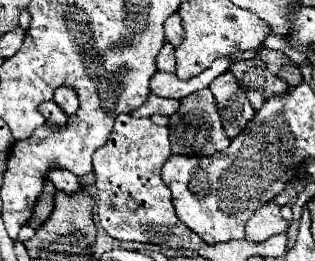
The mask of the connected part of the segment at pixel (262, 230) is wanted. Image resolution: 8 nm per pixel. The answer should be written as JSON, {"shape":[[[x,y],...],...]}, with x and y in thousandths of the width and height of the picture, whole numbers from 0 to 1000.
{"shape":[[[879,770],[841,778],[784,854],[784,916],[790,923],[841,923],[860,900],[905,893],[911,847],[886,824],[892,785]]]}

